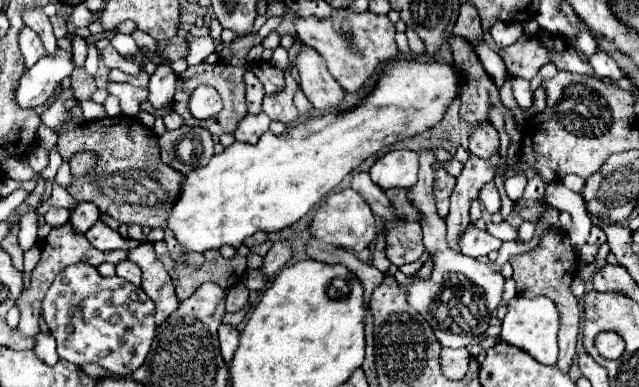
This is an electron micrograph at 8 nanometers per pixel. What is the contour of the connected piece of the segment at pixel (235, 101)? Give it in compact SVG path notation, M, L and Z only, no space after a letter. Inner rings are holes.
M202 62L202 64L196 64L196 66L190 66L180 78L178 78L178 84L176 84L176 96L174 96L174 102L172 102L172 108L174 112L178 112L186 124L194 126L194 124L200 124L198 118L194 118L188 110L188 98L190 94L194 92L194 88L198 88L200 84L208 84L212 88L218 90L218 94L222 96L222 102L224 102L224 108L222 112L208 120L204 126L208 126L208 130L216 136L222 136L222 134L234 134L238 122L246 116L246 86L244 86L244 80L242 76L248 72L246 66L232 66L232 64L208 64L208 62Z

